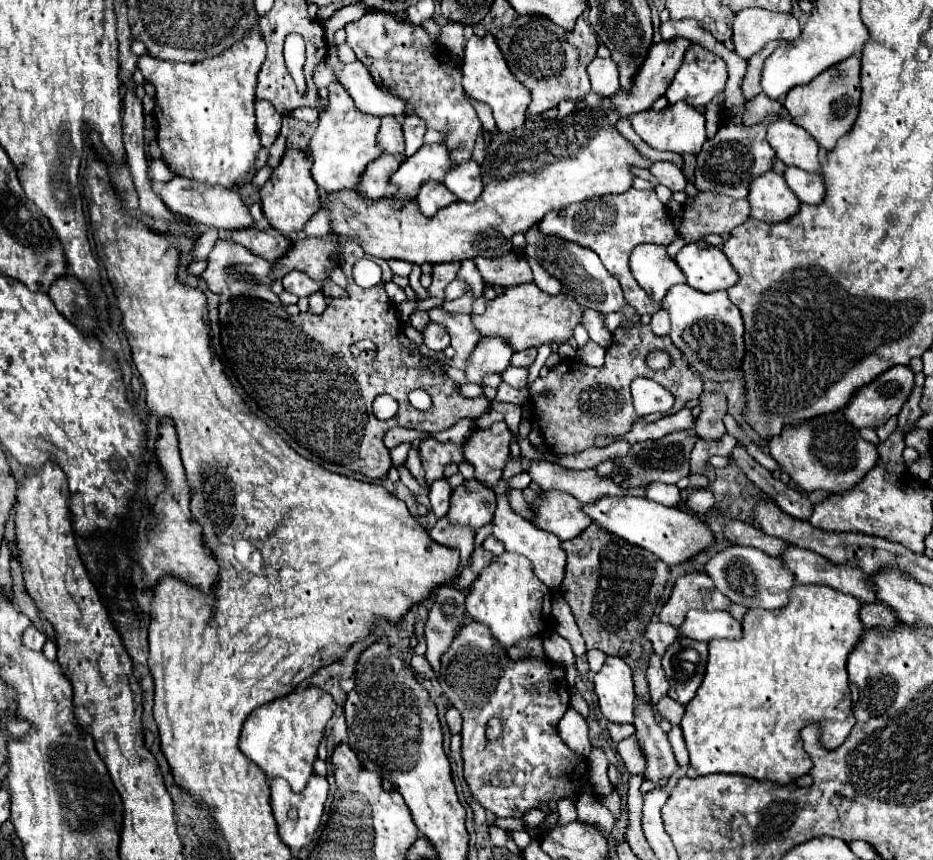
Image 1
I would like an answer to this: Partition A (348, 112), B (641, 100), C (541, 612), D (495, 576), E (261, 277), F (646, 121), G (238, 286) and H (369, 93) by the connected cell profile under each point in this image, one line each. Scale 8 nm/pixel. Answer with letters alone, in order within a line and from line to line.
A
B
C D
E G
F
H

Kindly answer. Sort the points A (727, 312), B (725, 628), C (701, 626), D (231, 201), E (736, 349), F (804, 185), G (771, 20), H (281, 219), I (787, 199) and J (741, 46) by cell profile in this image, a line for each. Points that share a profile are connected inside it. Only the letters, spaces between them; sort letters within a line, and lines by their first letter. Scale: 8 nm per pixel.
A E
B C
D
F
G J
H
I

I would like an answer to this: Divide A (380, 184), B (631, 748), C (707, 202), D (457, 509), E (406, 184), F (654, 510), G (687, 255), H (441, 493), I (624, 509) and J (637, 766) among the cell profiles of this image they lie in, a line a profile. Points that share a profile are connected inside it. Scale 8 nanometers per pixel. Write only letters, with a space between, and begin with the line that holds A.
A
B J
C
D
E
F I
G
H

